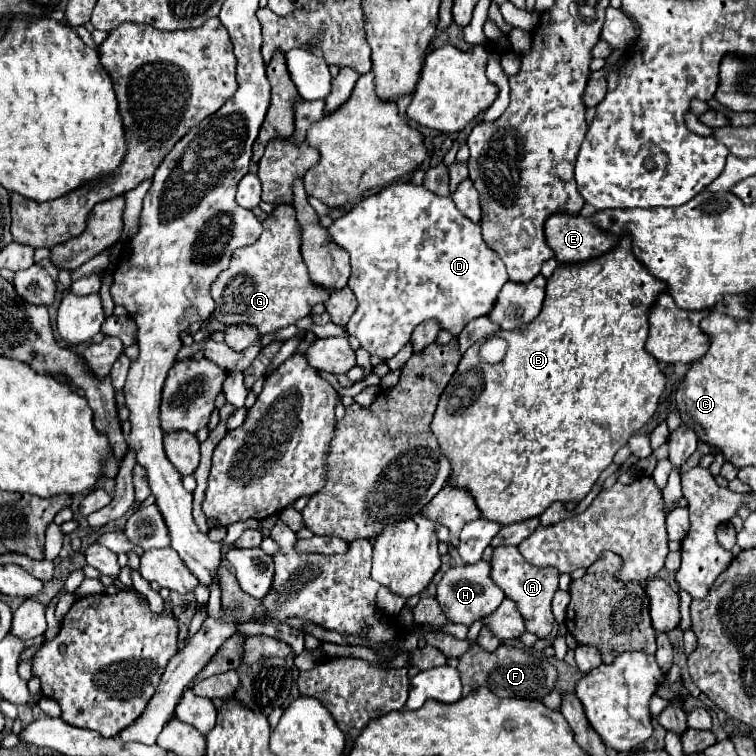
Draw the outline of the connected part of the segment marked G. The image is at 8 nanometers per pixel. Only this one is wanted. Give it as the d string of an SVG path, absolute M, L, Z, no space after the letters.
M277 205L275 211L263 221L263 235L255 245L235 251L229 271L223 271L211 287L211 295L217 303L217 321L247 323L259 329L259 335L275 333L287 325L307 317L317 303L325 303L329 293L315 287L309 279L307 265L301 257L301 233L295 221L295 209L291 205Z

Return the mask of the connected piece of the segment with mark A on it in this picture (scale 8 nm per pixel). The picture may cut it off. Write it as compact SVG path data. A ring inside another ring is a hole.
M497 547L491 559L491 579L495 585L505 593L507 599L517 603L517 609L523 615L525 629L539 639L545 639L553 629L553 613L551 613L551 599L557 591L559 571L555 567L535 567L523 559L517 547Z

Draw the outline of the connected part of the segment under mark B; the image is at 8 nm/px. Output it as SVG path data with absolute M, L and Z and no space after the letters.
M623 237L613 251L609 251L597 259L591 259L581 265L559 265L555 269L555 273L547 279L547 295L545 295L545 303L543 303L543 309L537 315L537 319L521 329L511 329L511 331L501 329L499 333L495 333L497 337L503 337L509 341L507 355L501 363L497 363L497 365L481 363L479 361L479 343L469 347L469 351L463 355L461 363L453 375L453 383L447 383L445 391L439 397L439 405L437 405L437 411L431 421L431 431L439 441L441 453L451 463L451 477L449 477L451 485L463 487L471 493L483 519L495 521L499 525L511 525L511 523L527 521L531 517L539 517L555 501L561 501L563 505L579 503L593 489L599 475L611 465L613 455L627 443L627 439L633 433L637 433L651 419L665 389L666 378L659 371L655 357L645 351L645 341L647 341L647 333L649 333L647 317L649 317L651 305L659 297L659 293L663 293L665 289L667 287L659 279L649 275L649 271L635 259L629 239Z

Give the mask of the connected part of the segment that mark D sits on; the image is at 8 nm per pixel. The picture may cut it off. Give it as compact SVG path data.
M397 181L365 197L327 227L327 239L345 249L351 257L349 287L355 293L358 307L349 320L347 331L359 339L363 349L383 361L395 357L409 343L413 329L427 319L435 319L441 329L457 337L469 321L489 315L501 287L509 281L503 261L483 241L481 227L465 217L451 197L439 197L423 185L409 181Z

